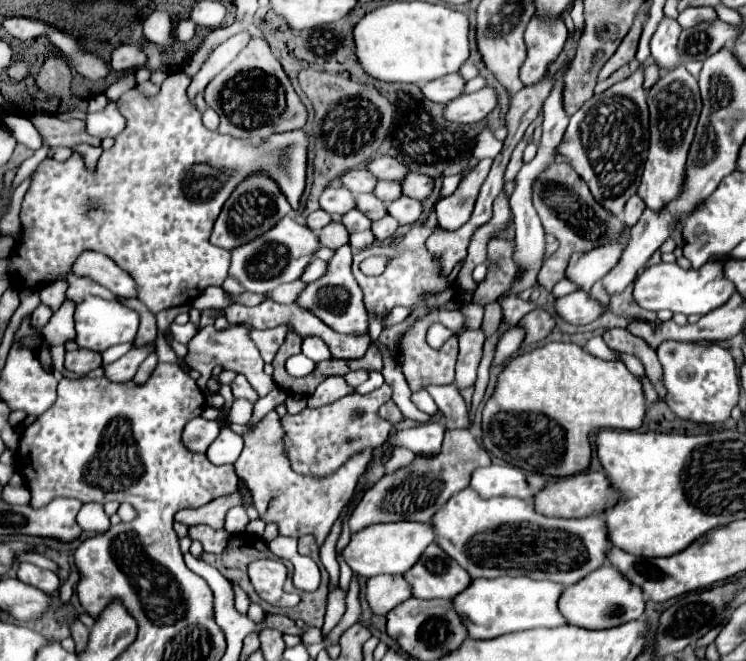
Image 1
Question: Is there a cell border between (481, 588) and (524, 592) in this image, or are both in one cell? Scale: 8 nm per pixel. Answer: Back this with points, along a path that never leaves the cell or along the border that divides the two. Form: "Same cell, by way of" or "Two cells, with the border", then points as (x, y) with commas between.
Same cell, by way of (502, 592)

